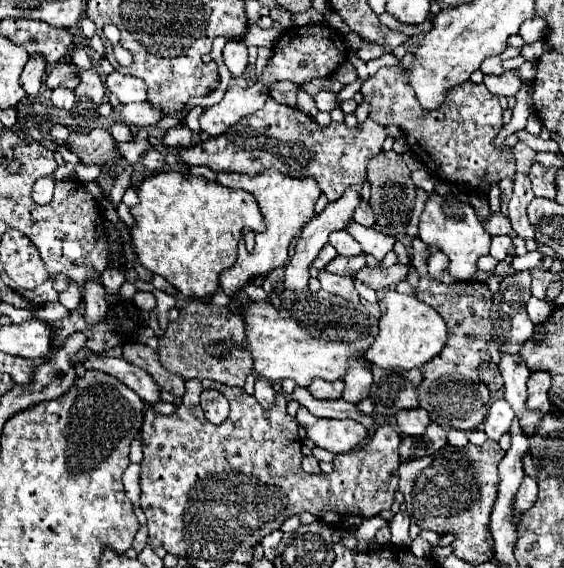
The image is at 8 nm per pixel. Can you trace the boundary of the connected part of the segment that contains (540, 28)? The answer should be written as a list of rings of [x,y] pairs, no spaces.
[[[534,16],[530,20],[526,20],[520,28],[520,36],[526,40],[526,44],[542,40],[546,36],[546,20],[540,16]]]

